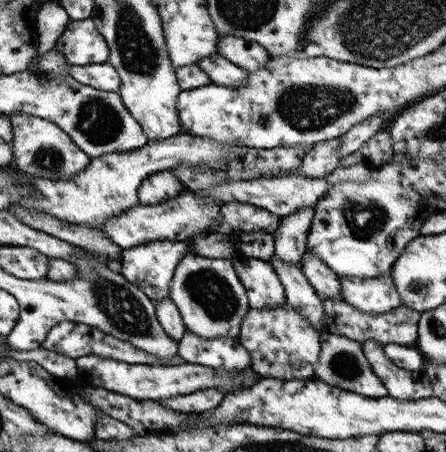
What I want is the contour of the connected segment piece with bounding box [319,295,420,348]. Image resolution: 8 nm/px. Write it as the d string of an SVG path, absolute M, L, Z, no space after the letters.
M319 295L323 307L323 319L327 322L326 332L336 334L353 341L376 340L379 344L395 343L415 347L417 338L417 323L420 313L406 306L399 305L387 312L366 313L353 308L341 299L328 299Z

